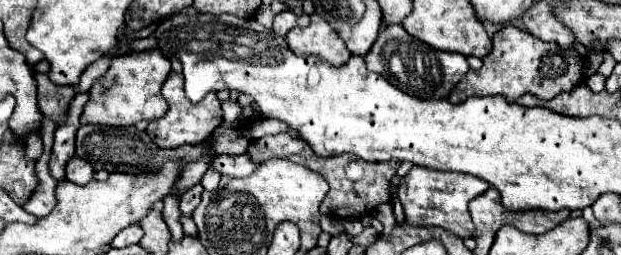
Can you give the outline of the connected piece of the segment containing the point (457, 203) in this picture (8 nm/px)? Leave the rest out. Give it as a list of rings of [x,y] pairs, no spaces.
[[[415,165],[401,179],[397,195],[399,195],[403,211],[405,211],[405,223],[409,223],[411,227],[435,225],[435,227],[443,227],[443,229],[455,233],[461,239],[467,239],[467,237],[473,237],[473,233],[475,233],[475,225],[471,221],[467,205],[471,199],[485,193],[487,189],[489,189],[489,183],[485,183],[477,177],[471,177],[467,173],[441,173],[435,169]]]

